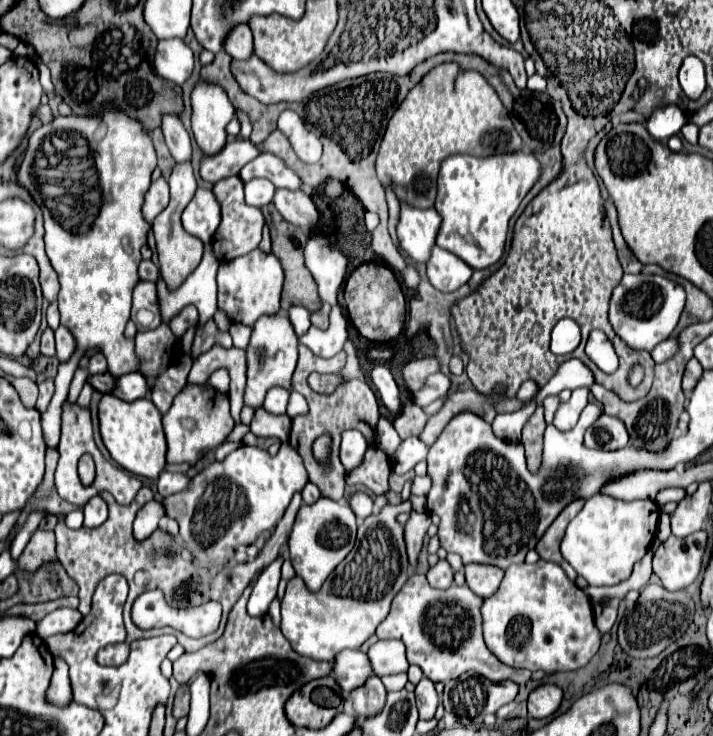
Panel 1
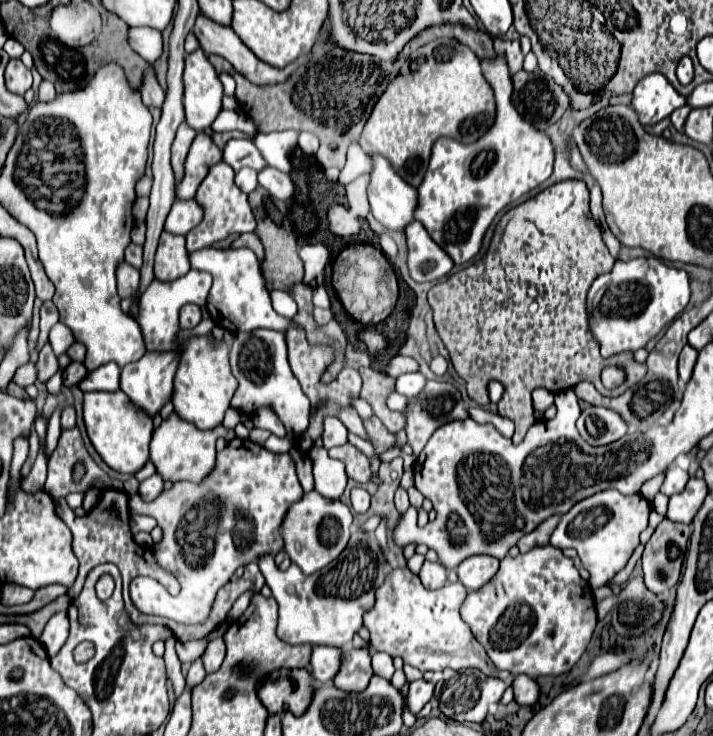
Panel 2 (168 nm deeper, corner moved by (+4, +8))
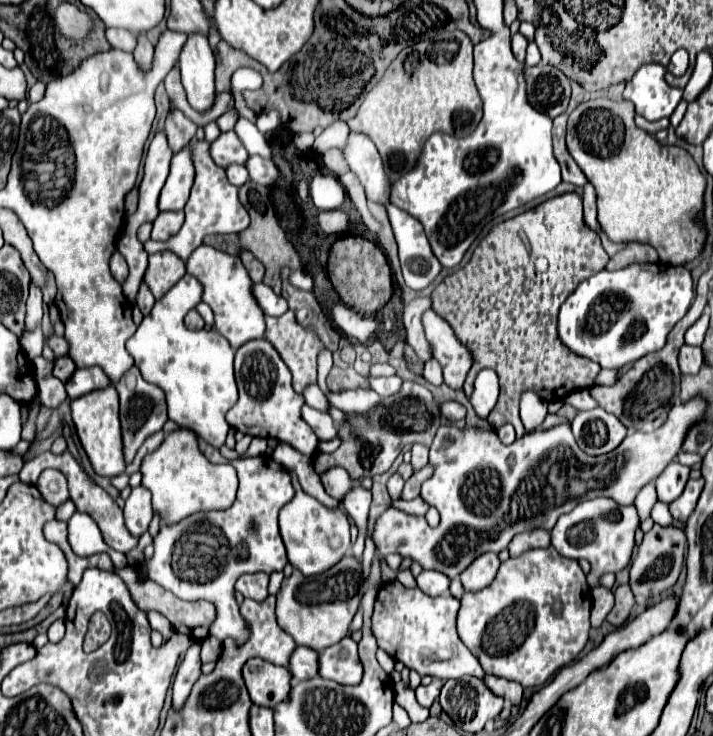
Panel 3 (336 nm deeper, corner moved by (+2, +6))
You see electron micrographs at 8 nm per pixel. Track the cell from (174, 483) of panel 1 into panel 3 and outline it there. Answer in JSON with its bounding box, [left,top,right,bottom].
[124,487,152,537]

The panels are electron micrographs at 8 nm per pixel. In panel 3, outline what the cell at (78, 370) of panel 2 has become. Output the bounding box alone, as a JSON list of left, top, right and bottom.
[52,357,76,383]

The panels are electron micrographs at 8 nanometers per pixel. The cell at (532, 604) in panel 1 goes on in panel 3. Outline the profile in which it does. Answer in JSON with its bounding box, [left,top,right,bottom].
[458,547,590,687]

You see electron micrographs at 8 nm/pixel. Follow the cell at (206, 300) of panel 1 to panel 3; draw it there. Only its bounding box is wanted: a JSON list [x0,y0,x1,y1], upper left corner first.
[126,273,238,447]

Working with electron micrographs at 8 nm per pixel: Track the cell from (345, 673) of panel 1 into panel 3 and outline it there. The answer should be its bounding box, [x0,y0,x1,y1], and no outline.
[290,647,318,681]

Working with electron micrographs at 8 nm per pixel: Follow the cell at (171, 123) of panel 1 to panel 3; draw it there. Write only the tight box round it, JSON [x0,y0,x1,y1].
[134,35,154,71]

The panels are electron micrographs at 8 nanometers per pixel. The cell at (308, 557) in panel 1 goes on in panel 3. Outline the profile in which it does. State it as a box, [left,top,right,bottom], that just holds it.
[280,487,350,575]

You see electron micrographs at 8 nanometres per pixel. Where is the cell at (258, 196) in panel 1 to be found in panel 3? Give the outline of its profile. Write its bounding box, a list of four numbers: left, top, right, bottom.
[226,165,250,187]

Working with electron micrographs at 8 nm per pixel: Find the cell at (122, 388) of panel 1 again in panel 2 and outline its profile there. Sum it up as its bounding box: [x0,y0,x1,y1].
[80,363,120,391]

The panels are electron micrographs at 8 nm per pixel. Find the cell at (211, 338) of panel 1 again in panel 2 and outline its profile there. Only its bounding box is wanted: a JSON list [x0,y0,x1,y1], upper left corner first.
[120,353,176,417]

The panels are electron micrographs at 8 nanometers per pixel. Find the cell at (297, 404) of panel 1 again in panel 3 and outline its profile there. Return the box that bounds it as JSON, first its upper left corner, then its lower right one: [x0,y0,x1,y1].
[226,339,318,455]

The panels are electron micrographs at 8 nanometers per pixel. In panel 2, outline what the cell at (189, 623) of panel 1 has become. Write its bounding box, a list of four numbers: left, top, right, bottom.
[128,439,302,623]

